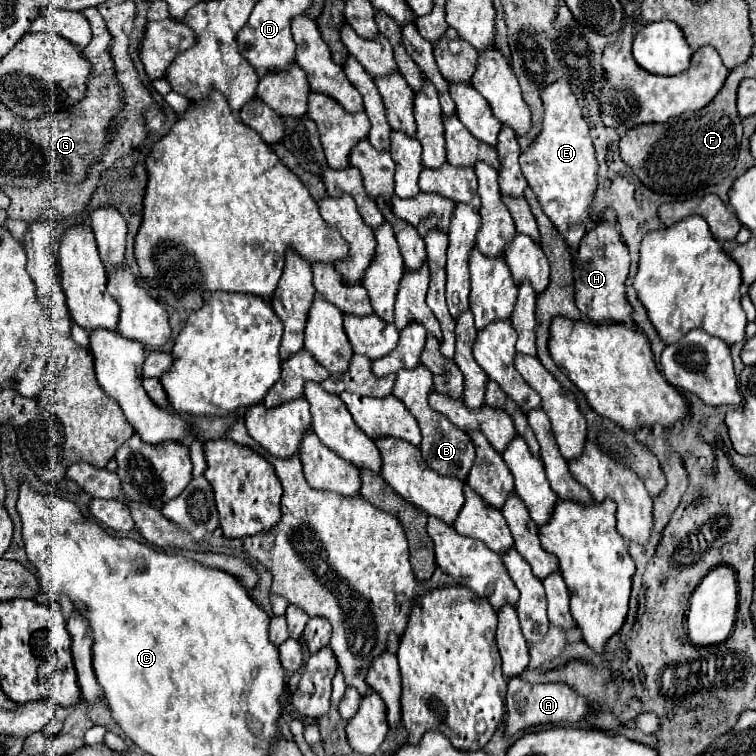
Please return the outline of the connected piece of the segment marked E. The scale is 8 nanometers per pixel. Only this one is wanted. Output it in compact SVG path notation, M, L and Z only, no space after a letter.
M565 80L549 84L543 92L543 130L539 138L521 154L521 172L537 196L543 212L549 216L565 244L577 252L581 238L589 230L589 208L597 188L597 170L589 124L583 120L577 100Z

